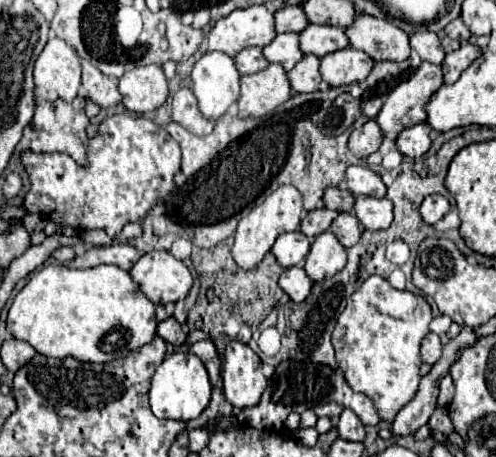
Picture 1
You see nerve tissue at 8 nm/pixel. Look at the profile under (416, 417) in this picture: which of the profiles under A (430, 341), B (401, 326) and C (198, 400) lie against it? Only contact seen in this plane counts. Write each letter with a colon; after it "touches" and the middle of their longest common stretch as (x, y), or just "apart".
A: touches (440, 355)
B: touches (408, 401)
C: apart

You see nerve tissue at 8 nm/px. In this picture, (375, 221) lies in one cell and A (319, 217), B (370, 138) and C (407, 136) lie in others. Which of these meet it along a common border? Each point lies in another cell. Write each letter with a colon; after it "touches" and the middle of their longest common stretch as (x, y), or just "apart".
A: apart
B: apart
C: apart

